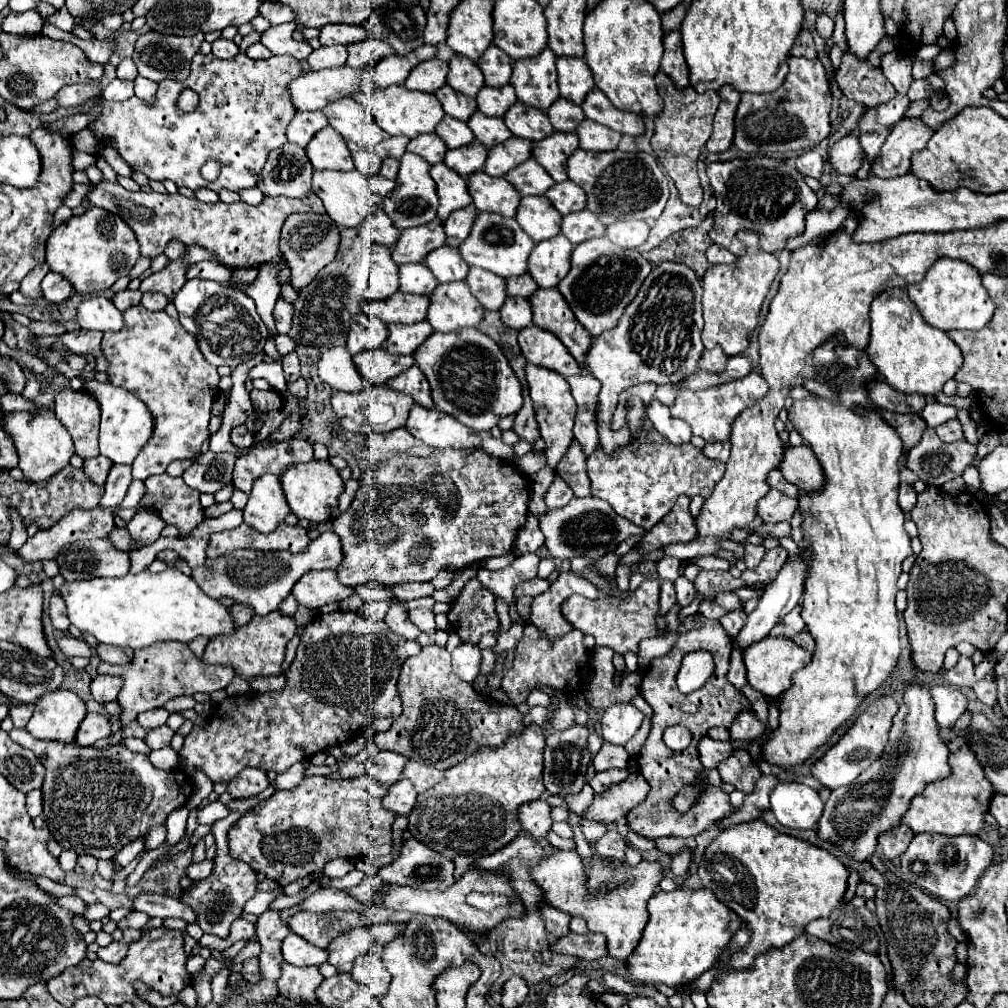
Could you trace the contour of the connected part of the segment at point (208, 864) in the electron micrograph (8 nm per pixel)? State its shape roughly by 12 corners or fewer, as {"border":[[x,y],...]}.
{"border":[[209,859],[191,863],[185,877],[195,881],[205,879],[213,869]]}

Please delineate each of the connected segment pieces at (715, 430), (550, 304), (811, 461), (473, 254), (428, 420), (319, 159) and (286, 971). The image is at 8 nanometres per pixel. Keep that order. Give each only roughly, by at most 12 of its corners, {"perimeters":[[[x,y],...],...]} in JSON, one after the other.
{"perimeters":[[[759,373],[679,391],[671,415],[707,443],[767,393]],[[553,289],[529,297],[533,323],[561,339],[583,365],[589,331]],[[785,445],[779,471],[801,491],[821,489],[807,445]],[[477,211],[459,253],[503,279],[535,247],[515,217]],[[415,405],[413,437],[437,449],[477,449],[481,437],[439,409]],[[333,127],[307,145],[315,169],[353,169],[351,153]],[[283,963],[279,995],[291,1005],[315,1001],[319,967]]]}

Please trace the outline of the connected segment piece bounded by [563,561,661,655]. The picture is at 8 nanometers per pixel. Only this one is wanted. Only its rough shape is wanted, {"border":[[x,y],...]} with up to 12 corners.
{"border":[[659,575],[621,597],[571,595],[563,615],[597,647],[637,653],[655,637]]}

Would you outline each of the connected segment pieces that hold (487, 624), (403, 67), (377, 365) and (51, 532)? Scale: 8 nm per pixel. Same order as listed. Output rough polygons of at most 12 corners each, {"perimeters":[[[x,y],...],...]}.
{"perimeters":[[[477,579],[451,603],[449,621],[463,641],[499,629],[495,597]],[[433,45],[389,55],[363,71],[363,85],[403,85],[409,69],[435,57]],[[385,349],[353,357],[363,377],[383,385],[409,369],[413,357]],[[73,509],[19,549],[27,563],[55,559],[63,545],[107,537],[113,509]]]}

